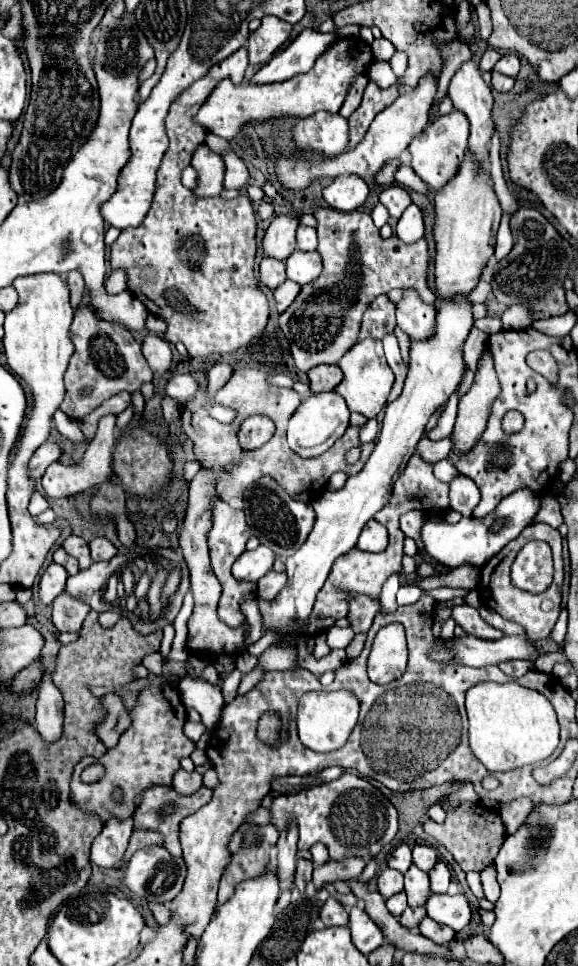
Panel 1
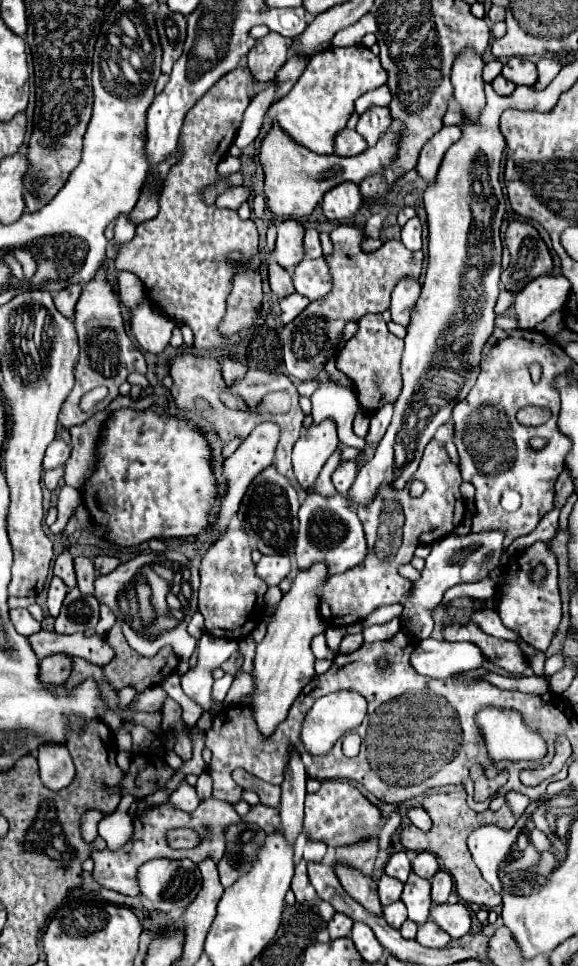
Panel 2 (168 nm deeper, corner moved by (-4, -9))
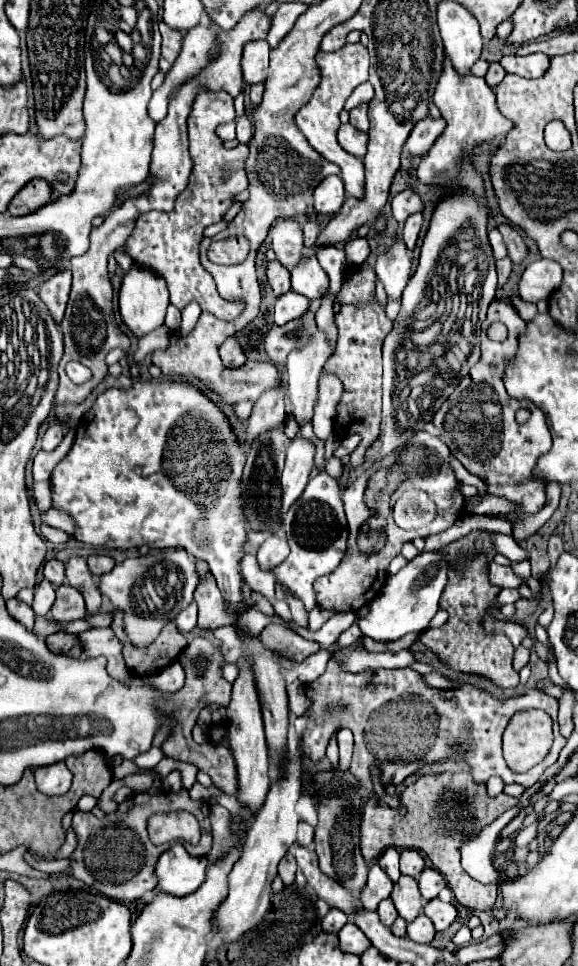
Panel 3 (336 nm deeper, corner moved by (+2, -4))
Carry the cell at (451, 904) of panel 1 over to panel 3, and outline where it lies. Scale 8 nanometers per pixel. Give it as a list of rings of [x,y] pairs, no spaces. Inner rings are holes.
[[[433,898],[431,902],[427,902],[425,908],[423,908],[423,912],[425,912],[427,918],[431,918],[431,922],[433,922],[433,926],[435,926],[437,932],[447,930],[449,924],[457,918],[455,906],[449,904],[449,902],[441,902],[439,898]]]

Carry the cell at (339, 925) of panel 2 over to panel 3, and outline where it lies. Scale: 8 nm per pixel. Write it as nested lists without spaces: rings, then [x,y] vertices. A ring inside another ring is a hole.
[[[331,908],[331,910],[327,912],[327,916],[323,918],[323,930],[325,930],[325,932],[337,934],[345,924],[347,924],[347,914],[341,912],[341,910],[337,910],[337,908]]]

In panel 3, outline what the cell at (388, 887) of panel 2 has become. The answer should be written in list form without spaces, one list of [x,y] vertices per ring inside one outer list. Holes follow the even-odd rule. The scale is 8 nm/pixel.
[[[371,864],[367,884],[359,894],[359,900],[367,910],[375,910],[381,900],[389,898],[391,888],[393,888],[393,882],[389,880],[389,876],[377,864]]]

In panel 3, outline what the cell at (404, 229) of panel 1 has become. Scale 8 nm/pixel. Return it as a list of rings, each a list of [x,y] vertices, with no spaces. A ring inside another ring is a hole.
[[[413,214],[413,216],[407,218],[405,228],[403,228],[403,240],[405,240],[405,246],[409,250],[415,248],[415,242],[417,242],[417,236],[421,232],[421,226],[423,226],[423,216],[421,214]]]

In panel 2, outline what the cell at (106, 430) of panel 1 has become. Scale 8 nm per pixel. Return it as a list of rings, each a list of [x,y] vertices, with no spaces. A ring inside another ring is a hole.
[[[59,467],[59,469],[51,469],[51,471],[45,471],[43,481],[45,481],[45,485],[47,485],[49,491],[55,491],[57,485],[59,485],[59,481],[61,481],[61,477],[63,477],[63,467]]]

